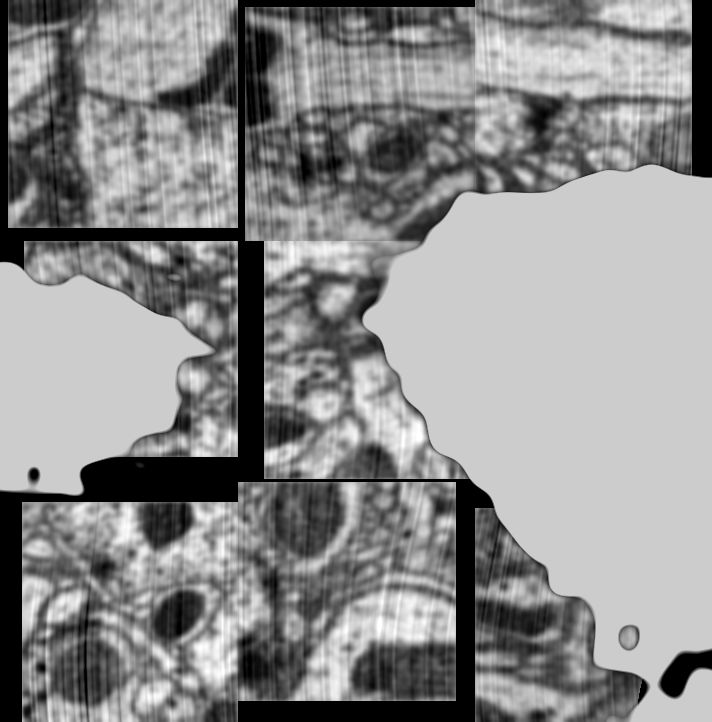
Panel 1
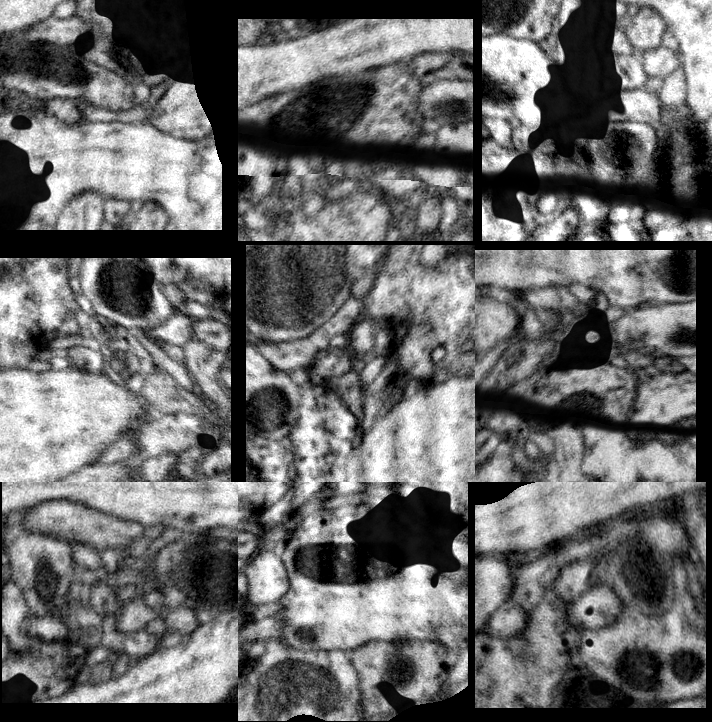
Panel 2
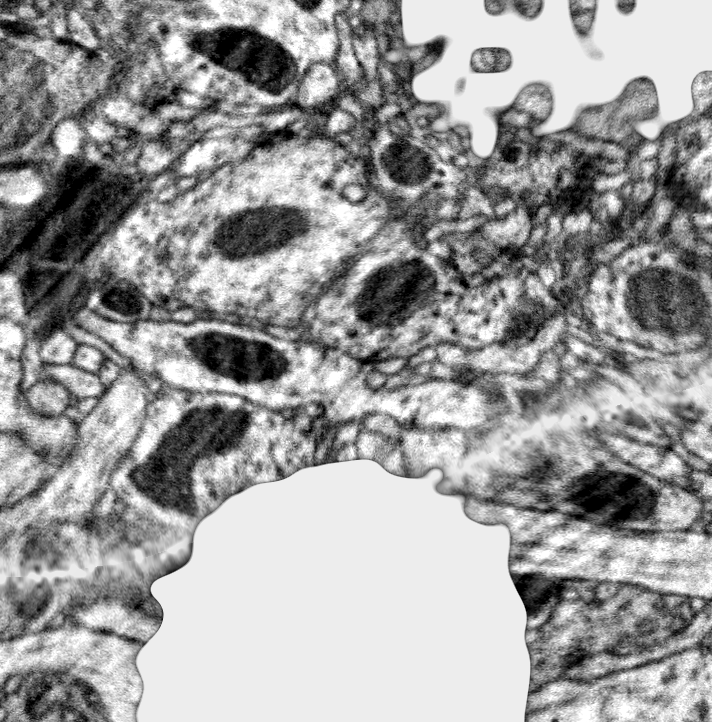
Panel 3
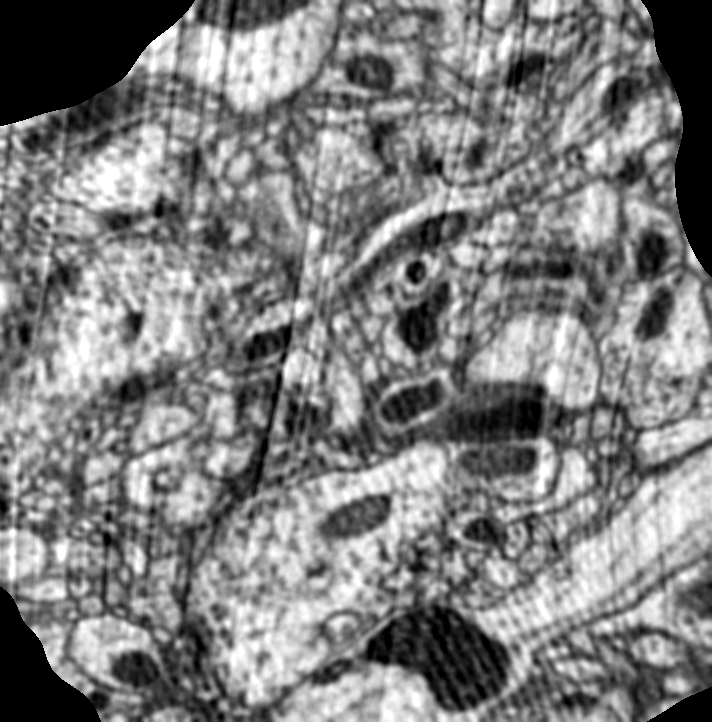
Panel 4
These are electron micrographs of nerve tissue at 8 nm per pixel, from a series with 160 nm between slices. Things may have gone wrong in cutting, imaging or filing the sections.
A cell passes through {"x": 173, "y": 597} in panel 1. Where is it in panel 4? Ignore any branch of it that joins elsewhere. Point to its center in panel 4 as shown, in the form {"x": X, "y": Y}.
{"x": 64, "y": 218}

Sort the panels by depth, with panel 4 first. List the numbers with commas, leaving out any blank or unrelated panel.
4, 1, 2, 3

